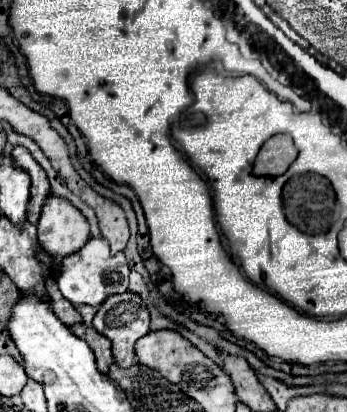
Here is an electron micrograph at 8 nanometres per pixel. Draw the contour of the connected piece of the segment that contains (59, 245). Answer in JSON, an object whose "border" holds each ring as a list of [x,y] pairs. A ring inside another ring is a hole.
{"border":[[[47,198],[37,230],[41,248],[53,258],[75,254],[89,240],[87,220],[71,202],[63,202],[63,198]]]}

